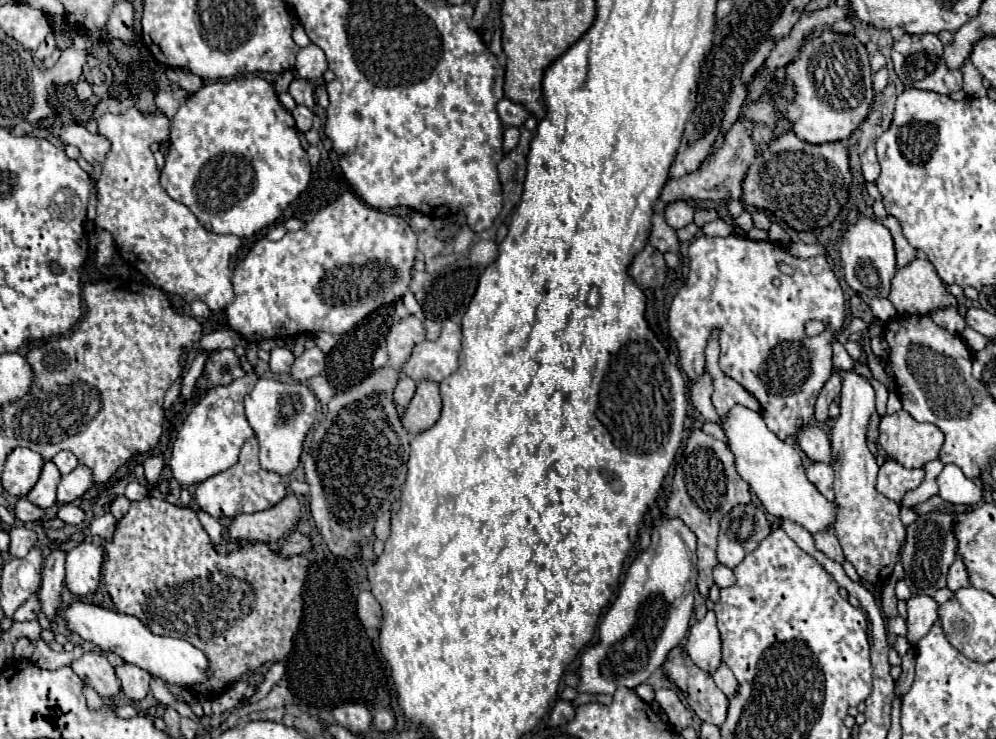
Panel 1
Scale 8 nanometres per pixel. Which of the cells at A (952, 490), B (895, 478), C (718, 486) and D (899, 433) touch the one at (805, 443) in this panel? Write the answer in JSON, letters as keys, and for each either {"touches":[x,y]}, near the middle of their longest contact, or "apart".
{"A":"apart","B":"apart","C":"apart","D":"apart"}

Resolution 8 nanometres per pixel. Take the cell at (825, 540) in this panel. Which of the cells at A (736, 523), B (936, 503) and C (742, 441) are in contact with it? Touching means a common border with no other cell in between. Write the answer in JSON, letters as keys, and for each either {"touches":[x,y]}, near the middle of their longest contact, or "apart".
{"A":"apart","B":"apart","C":{"touches":[823,530]}}

